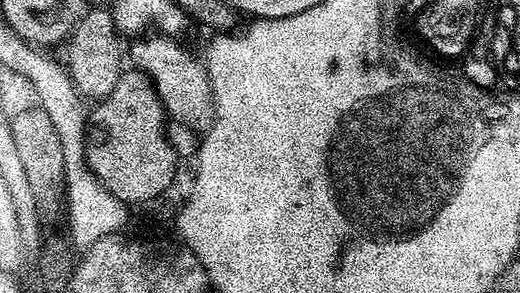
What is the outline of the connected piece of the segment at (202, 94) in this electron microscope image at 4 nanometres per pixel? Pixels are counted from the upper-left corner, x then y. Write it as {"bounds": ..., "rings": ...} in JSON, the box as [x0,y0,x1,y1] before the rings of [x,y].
{"bounds":[131,32,216,131],"rings":[[[152,32],[147,36],[137,37],[133,42],[136,43],[132,46],[131,65],[152,81],[152,87],[164,106],[165,115],[171,121],[186,124],[194,131],[207,131],[216,117],[207,65],[201,59],[199,62],[198,59],[192,58],[172,36]]]}

